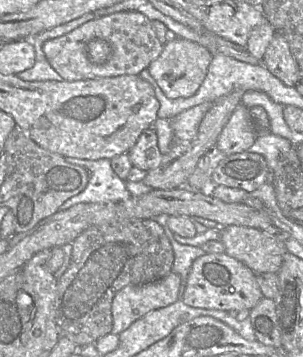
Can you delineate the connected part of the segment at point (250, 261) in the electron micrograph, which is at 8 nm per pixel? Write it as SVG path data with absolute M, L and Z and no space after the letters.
M222 227L220 241L227 255L242 262L254 273L277 274L287 252L285 242L251 227Z

